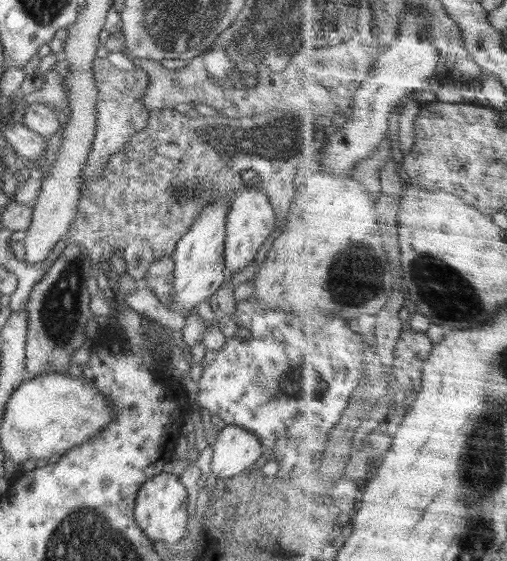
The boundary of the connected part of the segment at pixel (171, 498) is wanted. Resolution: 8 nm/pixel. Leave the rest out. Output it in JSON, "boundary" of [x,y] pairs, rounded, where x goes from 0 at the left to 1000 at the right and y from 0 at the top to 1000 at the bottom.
{"boundary":[[[318,841],[278,863],[266,884],[264,927],[282,950],[302,964],[343,970],[363,959],[369,947],[369,895],[373,879],[345,845]]]}

